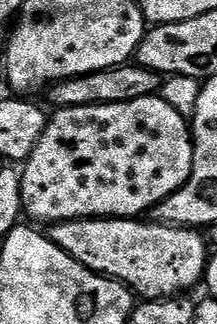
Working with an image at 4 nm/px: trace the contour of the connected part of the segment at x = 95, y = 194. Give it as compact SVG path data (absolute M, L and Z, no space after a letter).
M150 97L129 101L121 105L101 105L100 107L65 107L56 110L47 120L47 128L43 131L41 141L33 149L31 156L25 160L21 167L23 180L21 181L21 197L23 209L28 220L36 224L68 223L71 219L133 219L146 216L146 211L158 208L173 193L177 193L189 181L193 169L195 144L191 138L191 128L188 120L183 118L173 105L166 103L161 97Z

